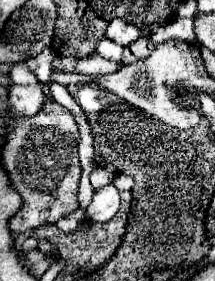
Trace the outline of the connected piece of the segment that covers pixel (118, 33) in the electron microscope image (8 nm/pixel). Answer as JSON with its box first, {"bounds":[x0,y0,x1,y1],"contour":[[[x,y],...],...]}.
{"bounds":[106,18,148,46],"contour":[[[122,18],[112,20],[112,22],[108,24],[108,30],[106,30],[106,38],[114,40],[114,42],[118,42],[118,44],[122,44],[122,46],[132,44],[132,42],[134,42],[136,38],[140,38],[140,36],[148,36],[148,32],[144,32],[144,30],[132,26],[132,24],[128,24],[128,22],[124,22]]]}

